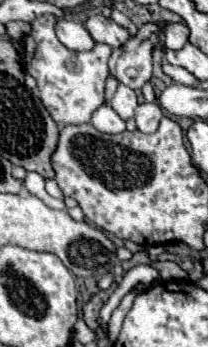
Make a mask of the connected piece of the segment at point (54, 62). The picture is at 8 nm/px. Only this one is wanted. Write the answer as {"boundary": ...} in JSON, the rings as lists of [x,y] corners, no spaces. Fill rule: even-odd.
{"boundary":[[[41,16],[31,24],[31,34],[21,42],[21,62],[25,72],[37,80],[37,90],[43,106],[57,124],[87,124],[93,112],[105,104],[105,80],[109,76],[109,56],[111,48],[107,44],[97,44],[89,52],[71,52],[55,36],[55,16]],[[33,44],[33,54],[29,58],[29,46]]]}

